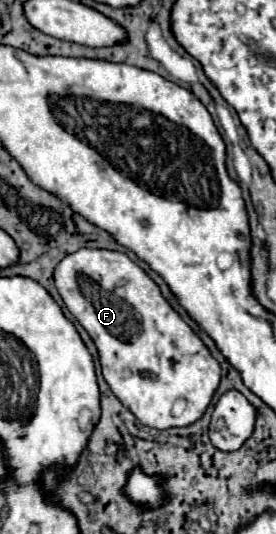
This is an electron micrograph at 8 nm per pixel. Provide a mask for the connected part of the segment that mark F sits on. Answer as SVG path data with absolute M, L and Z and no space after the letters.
M79 248L55 266L53 278L65 306L93 338L99 350L103 376L111 386L111 392L135 414L139 422L165 430L173 426L189 426L203 416L219 386L221 366L189 324L169 306L159 286L143 268L139 268L125 252Z

